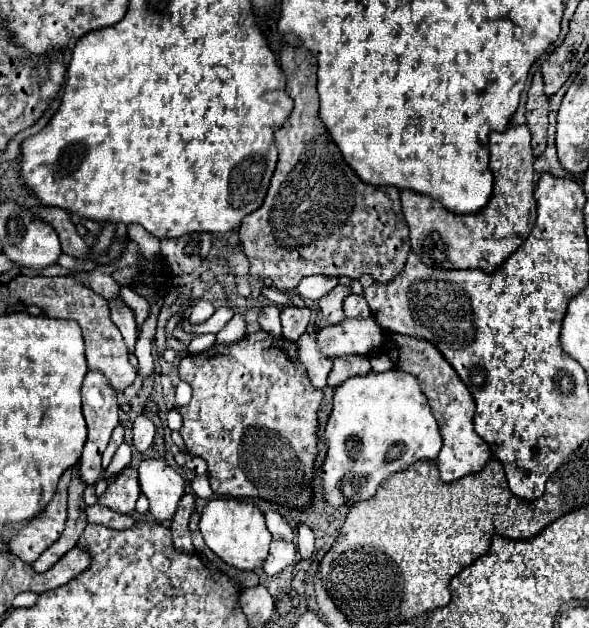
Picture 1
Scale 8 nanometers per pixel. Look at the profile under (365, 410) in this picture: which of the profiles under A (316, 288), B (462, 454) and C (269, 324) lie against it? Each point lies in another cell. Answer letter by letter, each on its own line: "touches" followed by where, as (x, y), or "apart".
A: apart
B: touches (428, 404)
C: apart

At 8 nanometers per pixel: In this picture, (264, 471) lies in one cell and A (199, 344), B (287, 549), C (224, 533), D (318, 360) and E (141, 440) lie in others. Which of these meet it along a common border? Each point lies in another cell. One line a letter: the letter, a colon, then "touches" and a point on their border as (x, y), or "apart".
A: touches (202, 351)
B: apart
C: touches (227, 496)
D: touches (304, 369)
E: apart

